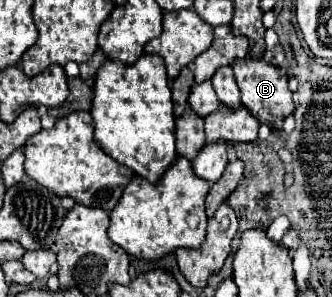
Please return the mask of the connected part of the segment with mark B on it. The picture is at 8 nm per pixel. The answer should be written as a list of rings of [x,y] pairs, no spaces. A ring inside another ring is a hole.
[[[263,57],[261,59],[235,59],[233,61],[233,71],[235,71],[235,79],[237,85],[241,89],[241,101],[243,105],[265,125],[273,127],[273,129],[281,129],[283,119],[293,113],[293,99],[291,99],[291,91],[287,87],[287,75],[281,73],[279,67],[267,63]]]

